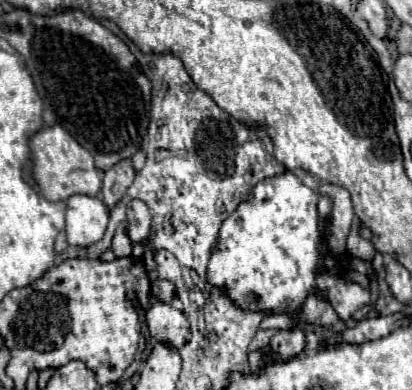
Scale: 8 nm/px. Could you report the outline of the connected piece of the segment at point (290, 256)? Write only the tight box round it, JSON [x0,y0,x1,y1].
[208,172,370,320]

